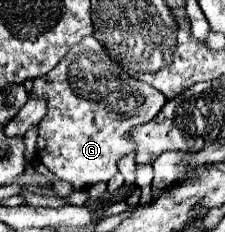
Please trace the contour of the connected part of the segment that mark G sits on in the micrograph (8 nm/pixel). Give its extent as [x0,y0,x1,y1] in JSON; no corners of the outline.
[31,36,167,190]

